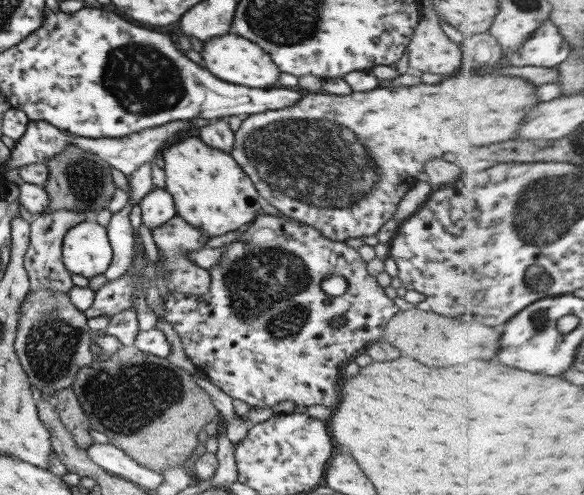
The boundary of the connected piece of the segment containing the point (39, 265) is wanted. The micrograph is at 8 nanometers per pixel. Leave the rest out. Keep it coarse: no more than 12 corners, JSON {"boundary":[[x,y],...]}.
{"boundary":[[66,209],[33,218],[24,255],[30,292],[68,294],[64,235],[92,218]]}

